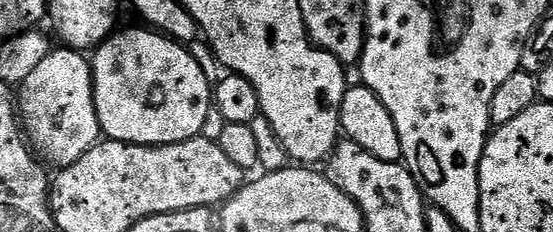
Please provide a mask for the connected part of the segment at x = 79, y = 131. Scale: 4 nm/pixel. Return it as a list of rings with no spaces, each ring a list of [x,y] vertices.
[[[52,49],[18,87],[17,110],[30,145],[55,168],[71,166],[100,141],[91,62],[80,51]]]

